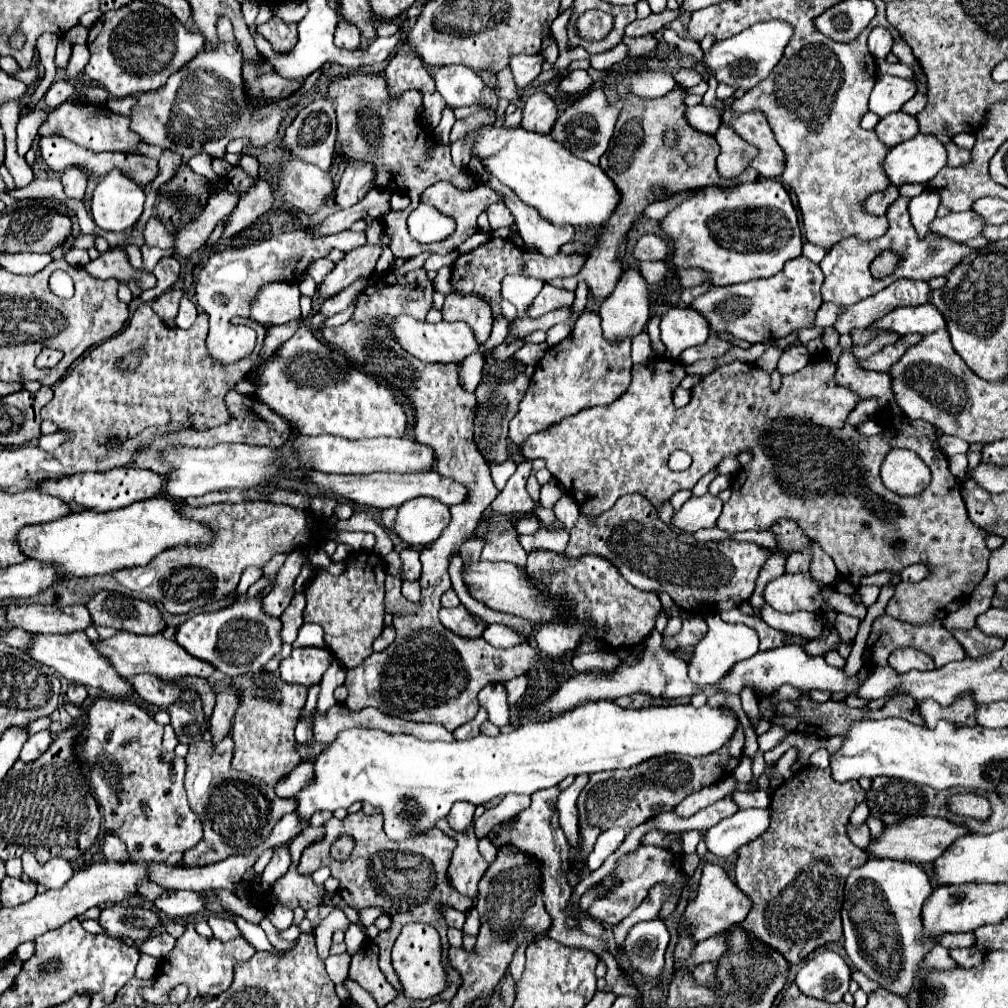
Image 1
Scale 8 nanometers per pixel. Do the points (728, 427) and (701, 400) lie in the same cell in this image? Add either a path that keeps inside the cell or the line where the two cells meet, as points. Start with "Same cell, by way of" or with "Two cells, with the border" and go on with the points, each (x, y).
Same cell, by way of (720, 414)

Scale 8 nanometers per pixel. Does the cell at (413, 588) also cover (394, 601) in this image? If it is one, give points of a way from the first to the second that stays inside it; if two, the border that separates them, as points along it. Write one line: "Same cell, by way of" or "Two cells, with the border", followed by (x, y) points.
Two cells, with the border (403, 581), (401, 588), (402, 595), (411, 602), (419, 602)

